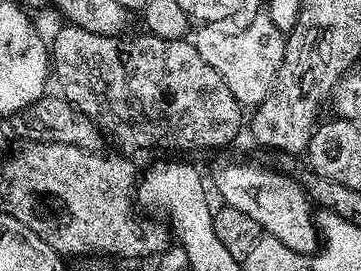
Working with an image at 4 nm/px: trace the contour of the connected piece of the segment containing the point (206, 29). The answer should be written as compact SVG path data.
M259 19L255 27L244 27L234 33L219 25L199 25L194 28L193 42L197 53L221 73L225 85L229 85L229 93L233 93L244 108L256 108L270 95L285 53L284 32L279 31L271 19Z

